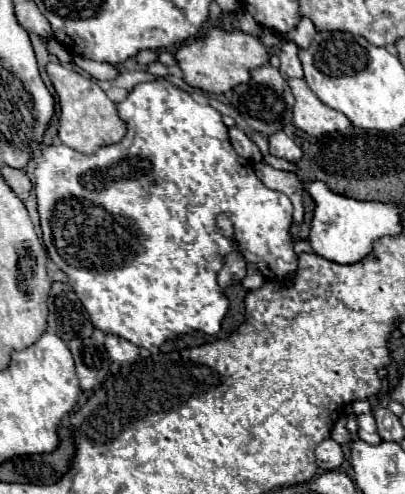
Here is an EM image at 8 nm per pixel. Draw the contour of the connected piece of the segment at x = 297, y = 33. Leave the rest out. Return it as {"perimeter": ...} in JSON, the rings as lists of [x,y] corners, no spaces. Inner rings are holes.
{"perimeter":[[[301,19],[299,25],[285,35],[285,41],[293,41],[299,49],[307,49],[315,33],[317,33],[317,31],[315,31],[313,23],[309,23],[309,19]]]}

